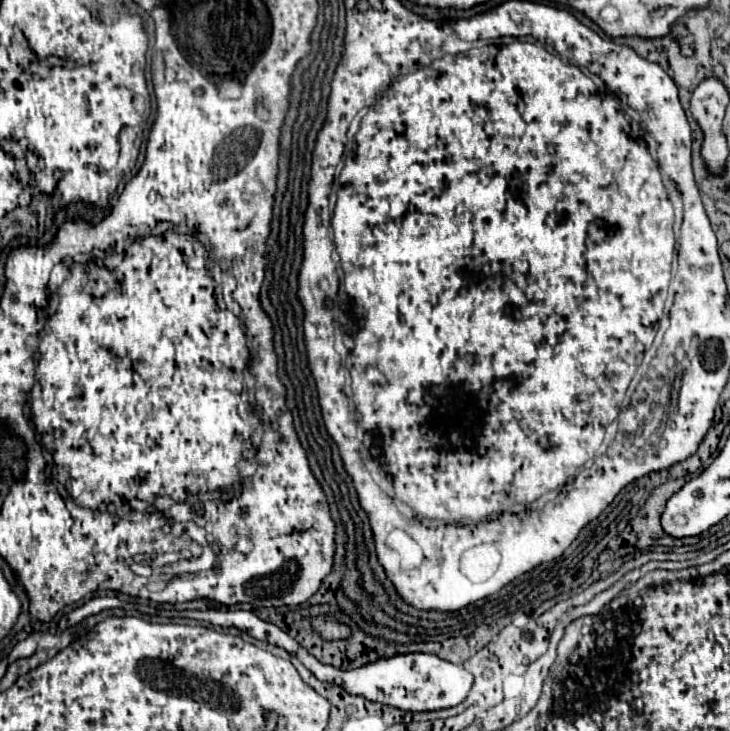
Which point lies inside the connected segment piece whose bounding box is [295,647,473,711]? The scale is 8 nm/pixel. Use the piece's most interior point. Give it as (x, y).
(415, 681)

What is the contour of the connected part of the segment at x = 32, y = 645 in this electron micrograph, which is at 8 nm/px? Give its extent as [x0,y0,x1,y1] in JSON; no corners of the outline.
[7,633,37,663]

